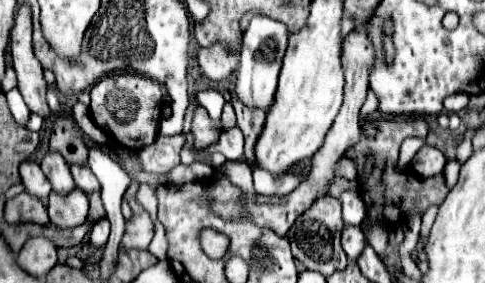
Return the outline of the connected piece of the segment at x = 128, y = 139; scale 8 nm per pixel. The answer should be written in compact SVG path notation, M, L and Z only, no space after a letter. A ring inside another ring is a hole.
M109 74L91 88L91 116L95 124L119 146L139 152L157 138L163 90L159 82L141 74Z

